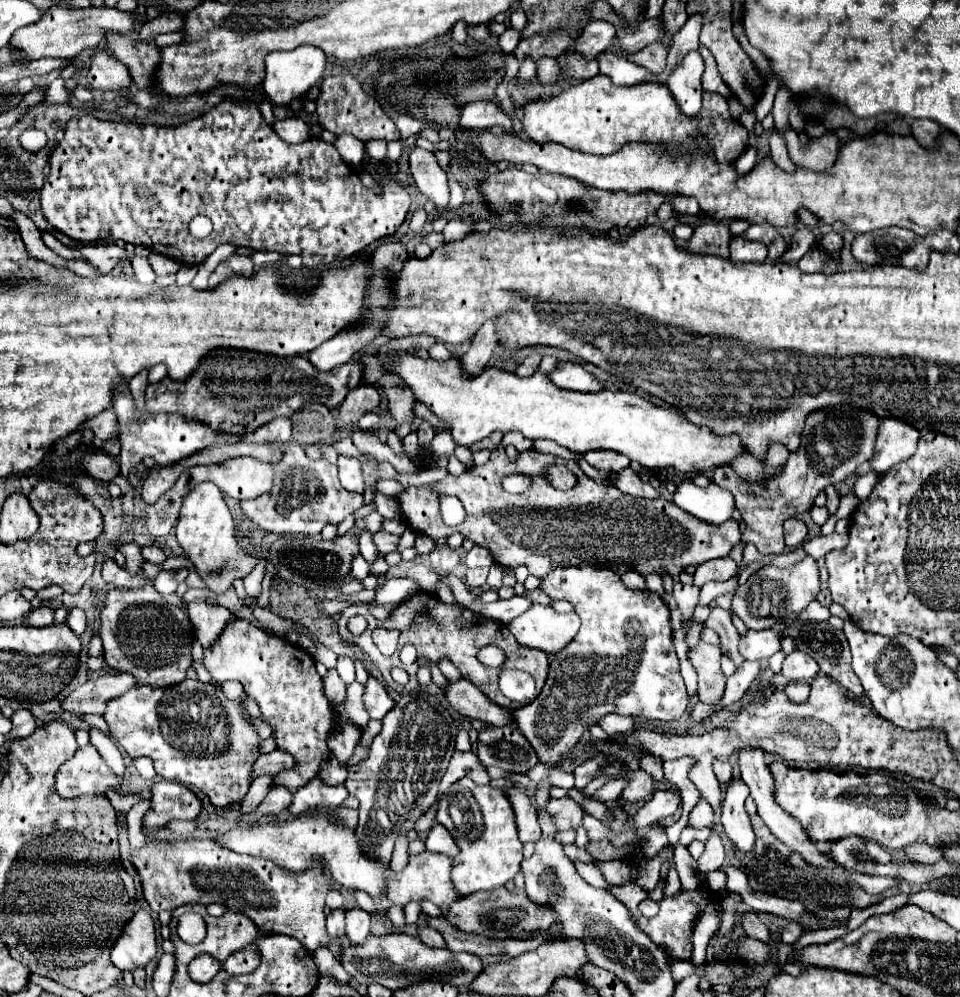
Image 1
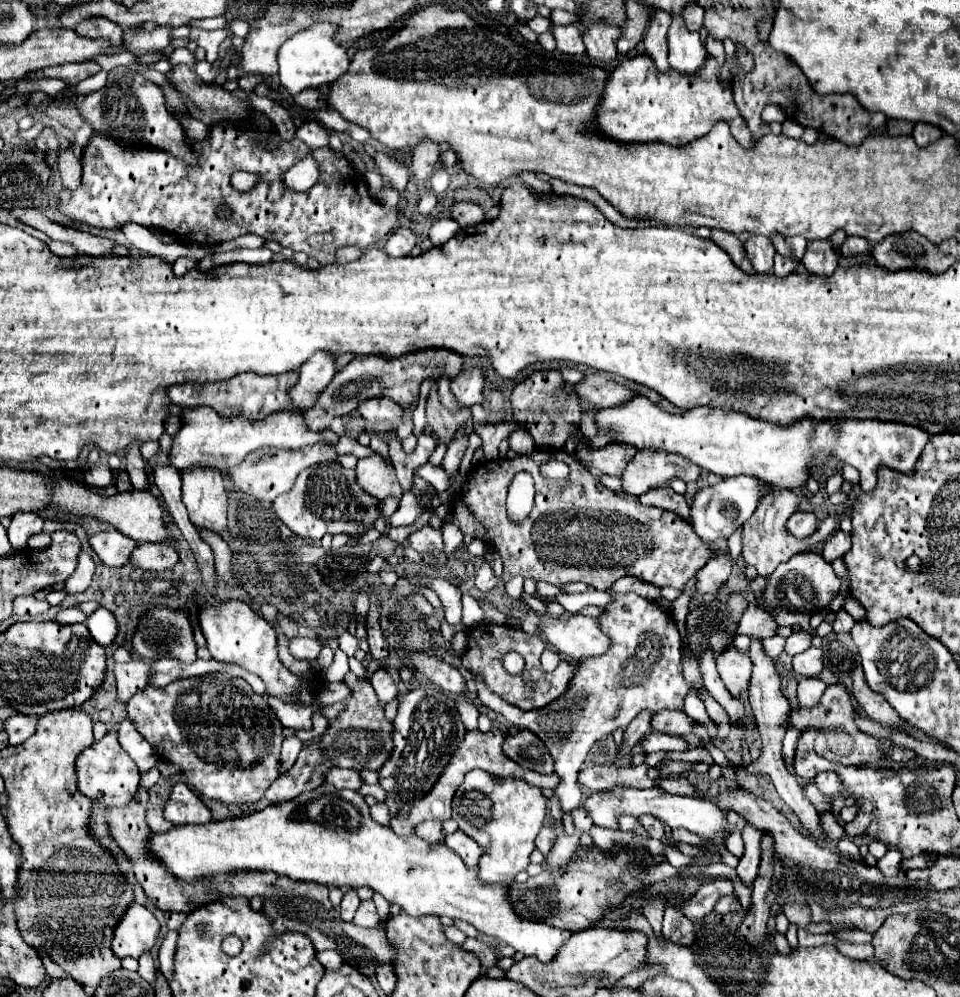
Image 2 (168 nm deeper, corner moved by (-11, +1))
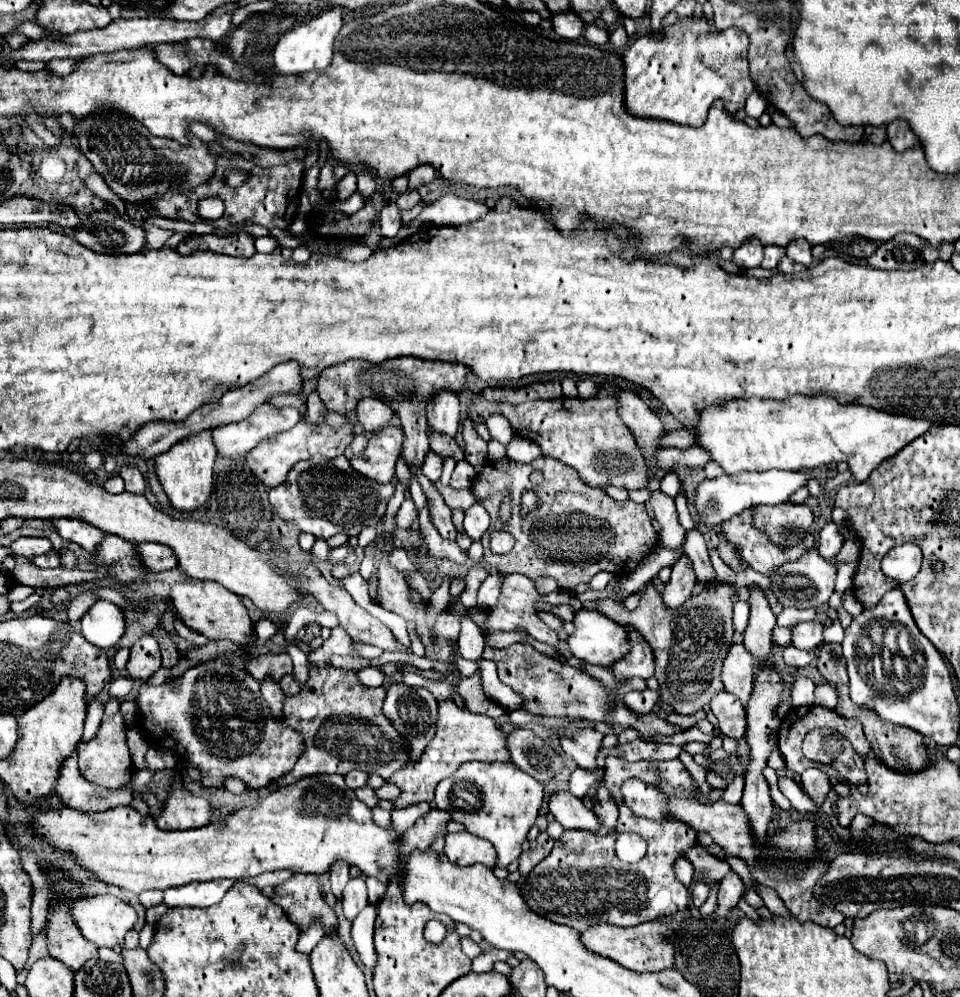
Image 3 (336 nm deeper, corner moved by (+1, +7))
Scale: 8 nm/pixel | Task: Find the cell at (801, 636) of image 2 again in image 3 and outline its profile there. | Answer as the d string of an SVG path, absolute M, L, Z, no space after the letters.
M800 622L792 628L792 646L812 650L822 642L822 624L820 622Z

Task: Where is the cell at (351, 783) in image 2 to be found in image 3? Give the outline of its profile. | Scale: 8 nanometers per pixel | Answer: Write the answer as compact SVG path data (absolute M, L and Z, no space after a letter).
M348 772L348 776L344 776L344 778L346 778L348 788L356 790L356 788L360 788L360 786L364 786L364 784L366 784L368 774L366 774L366 772Z

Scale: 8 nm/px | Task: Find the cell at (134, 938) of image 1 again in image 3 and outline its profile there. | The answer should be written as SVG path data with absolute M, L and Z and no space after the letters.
M98 894L76 900L72 908L82 936L100 948L122 944L128 930L138 922L136 910L112 894Z

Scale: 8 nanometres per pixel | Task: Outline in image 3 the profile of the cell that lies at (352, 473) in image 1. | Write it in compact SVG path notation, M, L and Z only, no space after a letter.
M398 426L382 428L368 440L368 446L360 452L360 456L350 460L352 468L356 468L356 472L360 472L362 476L368 476L370 480L378 480L380 484L392 482L402 440L404 440L402 428Z

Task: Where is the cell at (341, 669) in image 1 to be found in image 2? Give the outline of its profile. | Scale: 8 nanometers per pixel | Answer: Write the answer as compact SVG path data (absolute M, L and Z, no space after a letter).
M344 632L344 634L338 638L338 644L340 644L340 648L342 648L348 656L354 656L354 652L358 650L358 640L356 640L350 632Z

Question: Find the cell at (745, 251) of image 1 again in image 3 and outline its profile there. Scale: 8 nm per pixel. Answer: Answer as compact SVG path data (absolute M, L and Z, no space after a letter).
M746 240L740 248L736 248L732 262L738 264L738 266L744 266L744 268L760 266L760 262L762 262L762 244L758 240Z

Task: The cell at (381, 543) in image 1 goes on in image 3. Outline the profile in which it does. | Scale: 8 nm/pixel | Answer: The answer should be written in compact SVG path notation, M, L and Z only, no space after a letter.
M426 502L426 506L420 510L420 516L418 516L418 532L424 536L424 546L428 550L430 556L434 558L448 558L452 562L466 562L466 552L462 552L458 548L456 542L450 542L450 540L444 540L438 532L436 532L436 526L432 524L430 520L430 502Z

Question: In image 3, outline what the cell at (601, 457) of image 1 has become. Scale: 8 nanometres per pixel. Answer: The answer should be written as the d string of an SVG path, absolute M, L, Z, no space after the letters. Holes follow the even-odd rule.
M608 384L608 388L604 388L596 400L562 396L556 400L524 402L516 408L510 408L510 404L498 404L498 412L510 420L516 434L540 444L544 456L552 456L564 464L580 468L578 474L586 484L590 486L616 484L618 488L646 488L648 484L646 464L640 454L640 448L636 446L636 440L616 414L612 398L614 390L616 388ZM614 454L628 456L628 472L608 464L608 458L612 458Z

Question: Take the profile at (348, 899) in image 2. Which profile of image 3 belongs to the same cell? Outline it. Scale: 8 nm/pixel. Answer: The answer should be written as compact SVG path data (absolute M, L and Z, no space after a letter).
M336 862L332 868L330 868L330 882L332 882L332 894L336 896L336 900L340 902L342 900L342 892L344 892L344 886L348 884L348 864L344 862Z

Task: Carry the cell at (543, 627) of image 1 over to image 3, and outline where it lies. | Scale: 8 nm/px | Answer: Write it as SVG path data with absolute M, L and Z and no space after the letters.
M576 610L572 624L574 632L566 642L572 656L578 660L610 666L628 652L624 628L598 610Z

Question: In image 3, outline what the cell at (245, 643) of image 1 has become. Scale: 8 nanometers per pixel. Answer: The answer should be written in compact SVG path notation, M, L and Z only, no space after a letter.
M188 580L182 584L172 584L170 598L172 598L178 618L190 630L206 636L208 640L232 640L234 644L242 648L254 648L258 644L246 606L236 594L228 592L222 584L202 582L202 580Z

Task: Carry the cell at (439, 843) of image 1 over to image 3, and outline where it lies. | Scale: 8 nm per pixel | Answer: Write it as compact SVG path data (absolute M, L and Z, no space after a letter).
M470 832L448 834L444 852L448 854L448 860L458 866L484 864L488 868L494 868L494 864L496 864L496 852L494 852L492 844Z

